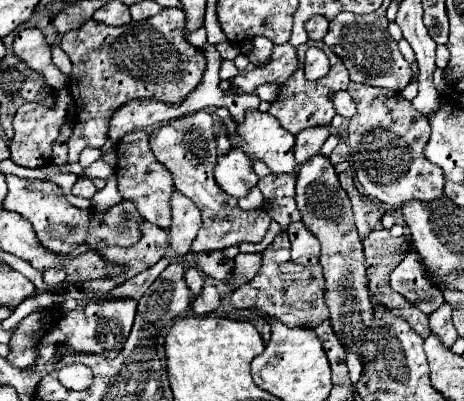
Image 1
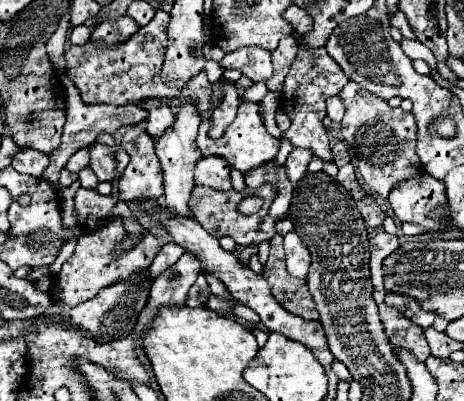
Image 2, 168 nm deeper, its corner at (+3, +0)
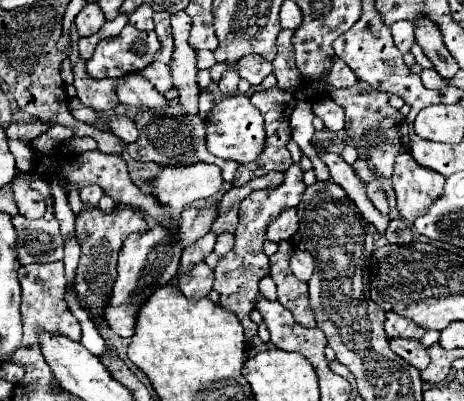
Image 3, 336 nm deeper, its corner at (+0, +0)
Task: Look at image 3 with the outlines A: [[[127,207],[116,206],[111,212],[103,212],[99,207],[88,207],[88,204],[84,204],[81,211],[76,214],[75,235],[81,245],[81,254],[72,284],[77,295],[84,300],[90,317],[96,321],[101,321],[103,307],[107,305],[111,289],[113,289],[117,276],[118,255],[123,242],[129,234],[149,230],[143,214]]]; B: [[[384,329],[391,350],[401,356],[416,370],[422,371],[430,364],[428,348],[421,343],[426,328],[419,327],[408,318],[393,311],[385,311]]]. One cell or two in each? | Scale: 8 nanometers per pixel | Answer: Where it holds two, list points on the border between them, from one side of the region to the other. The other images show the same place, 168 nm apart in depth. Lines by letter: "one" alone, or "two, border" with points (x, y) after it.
A: one
B: two, border (389, 339), (395, 336), (419, 339)

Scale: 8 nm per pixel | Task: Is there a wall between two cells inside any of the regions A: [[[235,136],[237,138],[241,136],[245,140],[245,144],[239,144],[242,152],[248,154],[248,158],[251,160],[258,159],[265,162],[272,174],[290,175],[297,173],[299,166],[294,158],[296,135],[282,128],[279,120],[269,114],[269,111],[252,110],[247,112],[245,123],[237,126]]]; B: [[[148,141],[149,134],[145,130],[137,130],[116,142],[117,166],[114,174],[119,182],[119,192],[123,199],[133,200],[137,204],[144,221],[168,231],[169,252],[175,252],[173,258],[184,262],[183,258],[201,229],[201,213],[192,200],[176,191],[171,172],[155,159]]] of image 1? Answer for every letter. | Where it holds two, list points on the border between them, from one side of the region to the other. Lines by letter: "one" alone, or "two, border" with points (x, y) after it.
A: one
B: two, border (175, 190), (170, 197), (171, 221), (168, 230)

